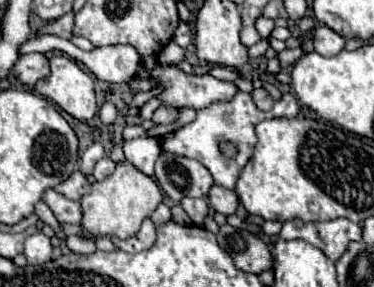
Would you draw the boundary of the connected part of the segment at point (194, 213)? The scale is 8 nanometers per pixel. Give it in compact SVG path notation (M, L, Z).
M185 197L181 201L181 207L185 209L185 213L191 217L191 221L195 225L201 225L203 219L207 217L209 213L209 205L207 205L207 199L191 199L191 197Z

